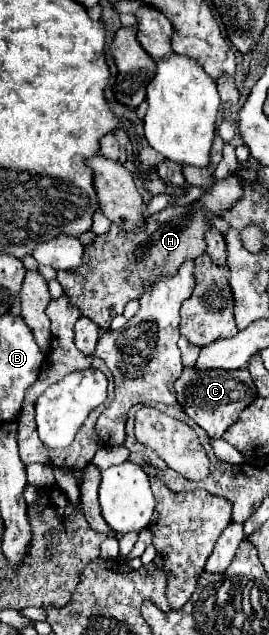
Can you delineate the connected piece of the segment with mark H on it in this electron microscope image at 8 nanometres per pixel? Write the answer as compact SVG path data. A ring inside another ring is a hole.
M231 174L225 180L213 184L213 188L189 206L165 208L145 220L143 230L125 230L111 224L109 232L97 236L93 244L85 246L85 256L79 268L57 272L65 294L73 304L81 308L83 316L89 316L99 328L107 330L109 322L123 314L129 300L141 296L147 284L161 276L173 276L185 260L195 260L205 252L205 232L211 228L205 220L207 214L217 214L229 210L233 202L241 198L241 176Z

